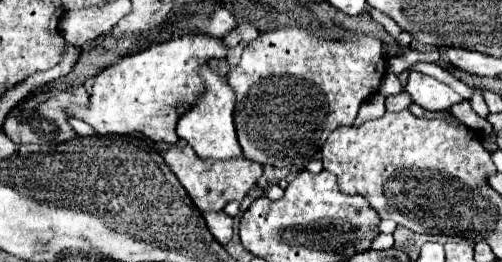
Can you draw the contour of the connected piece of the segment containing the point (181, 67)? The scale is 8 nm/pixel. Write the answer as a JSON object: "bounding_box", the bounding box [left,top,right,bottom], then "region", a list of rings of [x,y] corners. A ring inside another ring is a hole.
{"bounding_box":[67,34,227,144],"region":[[[187,34],[177,36],[167,42],[161,42],[157,46],[151,46],[147,50],[141,50],[137,54],[129,54],[119,60],[119,64],[107,66],[101,70],[93,84],[93,94],[89,96],[87,106],[69,106],[67,114],[73,118],[79,118],[93,126],[97,134],[133,134],[141,132],[153,142],[167,142],[175,144],[175,124],[177,118],[197,100],[197,94],[201,94],[201,78],[197,78],[197,66],[207,64],[211,58],[223,58],[227,54],[227,48],[221,40],[209,38],[205,34]]]}

